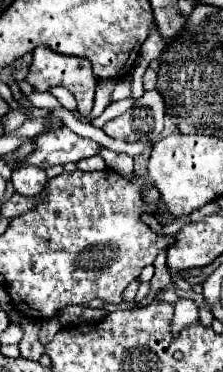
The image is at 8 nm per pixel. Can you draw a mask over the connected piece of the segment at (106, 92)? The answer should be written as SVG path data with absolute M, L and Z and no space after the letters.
M108 79L99 80L97 84L97 92L95 92L95 106L93 106L91 114L87 116L87 120L97 118L97 116L99 116L99 114L105 110L105 106L110 103L113 90L113 82L108 82Z

